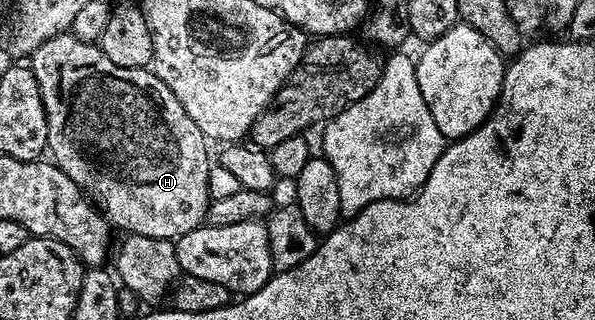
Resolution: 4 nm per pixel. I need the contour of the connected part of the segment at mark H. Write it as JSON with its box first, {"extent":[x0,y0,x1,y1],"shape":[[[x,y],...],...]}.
{"extent":[30,31,210,242],"shape":[[[71,31],[42,42],[31,54],[30,67],[38,78],[46,110],[51,159],[90,197],[113,229],[175,242],[204,224],[210,203],[206,190],[210,144],[162,78],[148,68],[127,68],[110,62],[99,43],[80,40]]]}

